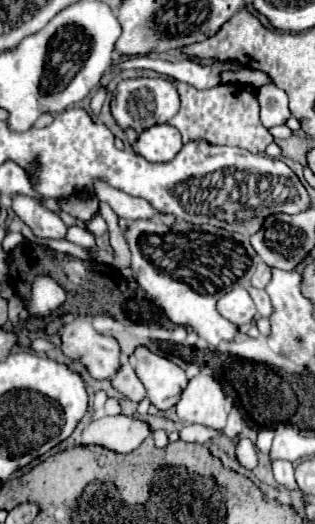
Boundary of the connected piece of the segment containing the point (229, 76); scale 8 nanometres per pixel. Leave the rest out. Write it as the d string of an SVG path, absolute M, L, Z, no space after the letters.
M248 68L224 70L220 72L220 82L222 84L246 84L250 88L258 88L268 82L268 76L260 70L248 70Z

